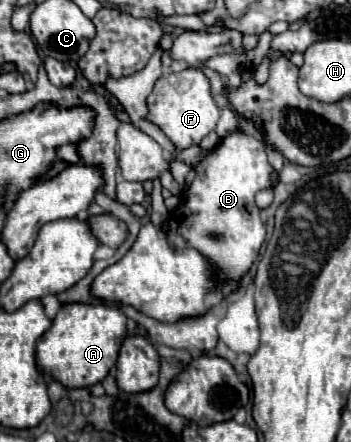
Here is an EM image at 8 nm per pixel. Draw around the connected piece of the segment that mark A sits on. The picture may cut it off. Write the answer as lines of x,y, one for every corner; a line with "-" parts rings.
64,304
50,330
36,344
38,366
70,388
90,388
106,378
118,360
118,348
126,338
126,314
108,304

